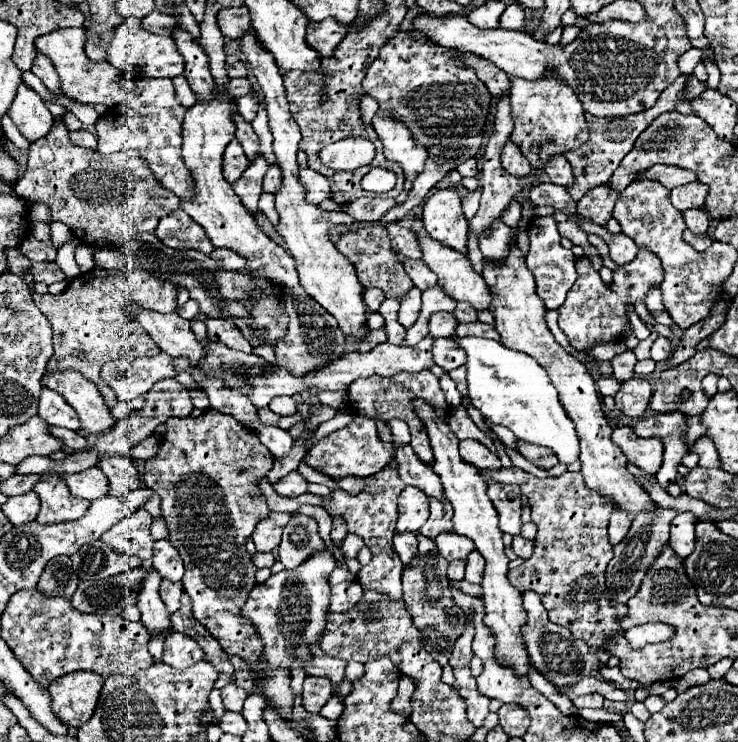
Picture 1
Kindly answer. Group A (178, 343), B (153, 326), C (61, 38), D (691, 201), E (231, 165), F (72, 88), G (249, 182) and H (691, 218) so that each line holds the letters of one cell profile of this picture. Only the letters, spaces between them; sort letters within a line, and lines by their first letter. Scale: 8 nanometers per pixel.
A B
C F
D
E
G
H

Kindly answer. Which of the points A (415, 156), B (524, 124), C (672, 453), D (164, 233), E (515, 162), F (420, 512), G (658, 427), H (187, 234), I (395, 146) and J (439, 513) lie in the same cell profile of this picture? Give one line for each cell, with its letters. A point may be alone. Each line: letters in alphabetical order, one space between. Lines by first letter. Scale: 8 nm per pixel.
A I
B
C G
D H
E
F
J

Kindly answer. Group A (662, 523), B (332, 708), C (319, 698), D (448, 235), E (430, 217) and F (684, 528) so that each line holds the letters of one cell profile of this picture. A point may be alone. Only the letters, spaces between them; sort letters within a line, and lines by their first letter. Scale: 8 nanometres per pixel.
A
B
C
D E
F

